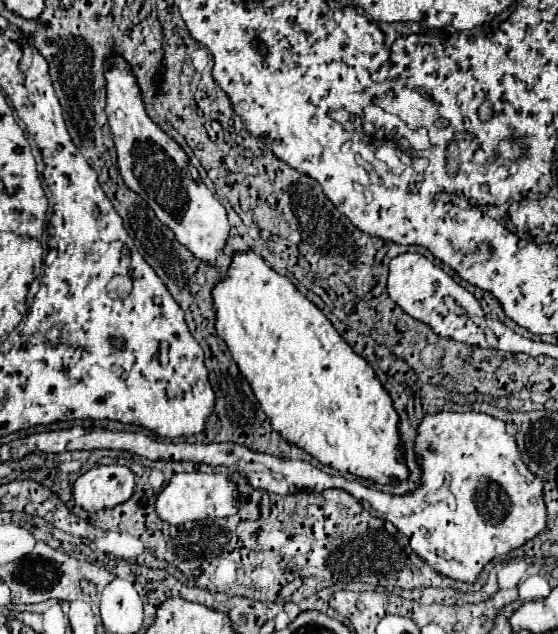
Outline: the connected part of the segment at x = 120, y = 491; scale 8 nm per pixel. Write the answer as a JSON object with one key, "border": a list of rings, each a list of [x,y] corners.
{"border":[[[96,466],[74,482],[72,496],[84,510],[96,512],[126,502],[134,494],[134,486],[136,474],[128,466]]]}

